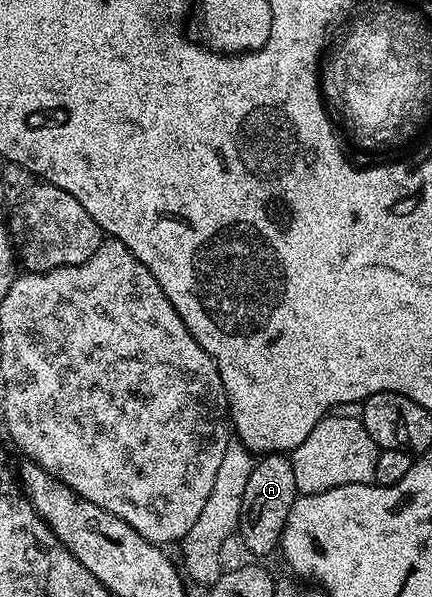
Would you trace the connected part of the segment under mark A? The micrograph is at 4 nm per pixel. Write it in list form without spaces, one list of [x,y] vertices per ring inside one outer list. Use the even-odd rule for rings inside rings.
[[[264,454],[254,463],[250,478],[247,479],[246,492],[242,497],[238,539],[253,552],[253,557],[264,558],[280,547],[280,539],[287,529],[287,515],[295,508],[298,497],[294,482],[294,466],[284,454]]]

